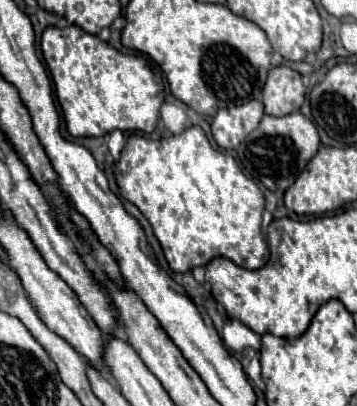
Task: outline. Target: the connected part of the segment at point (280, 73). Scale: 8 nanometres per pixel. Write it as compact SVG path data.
M275 66L269 70L267 84L263 88L265 112L271 116L287 116L297 112L305 100L305 86L301 74L289 66Z

